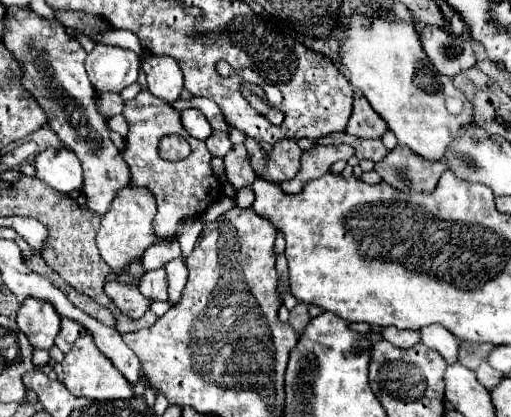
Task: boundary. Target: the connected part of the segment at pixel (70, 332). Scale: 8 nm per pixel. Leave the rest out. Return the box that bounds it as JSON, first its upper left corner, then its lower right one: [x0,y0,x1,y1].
[55,317,87,353]

